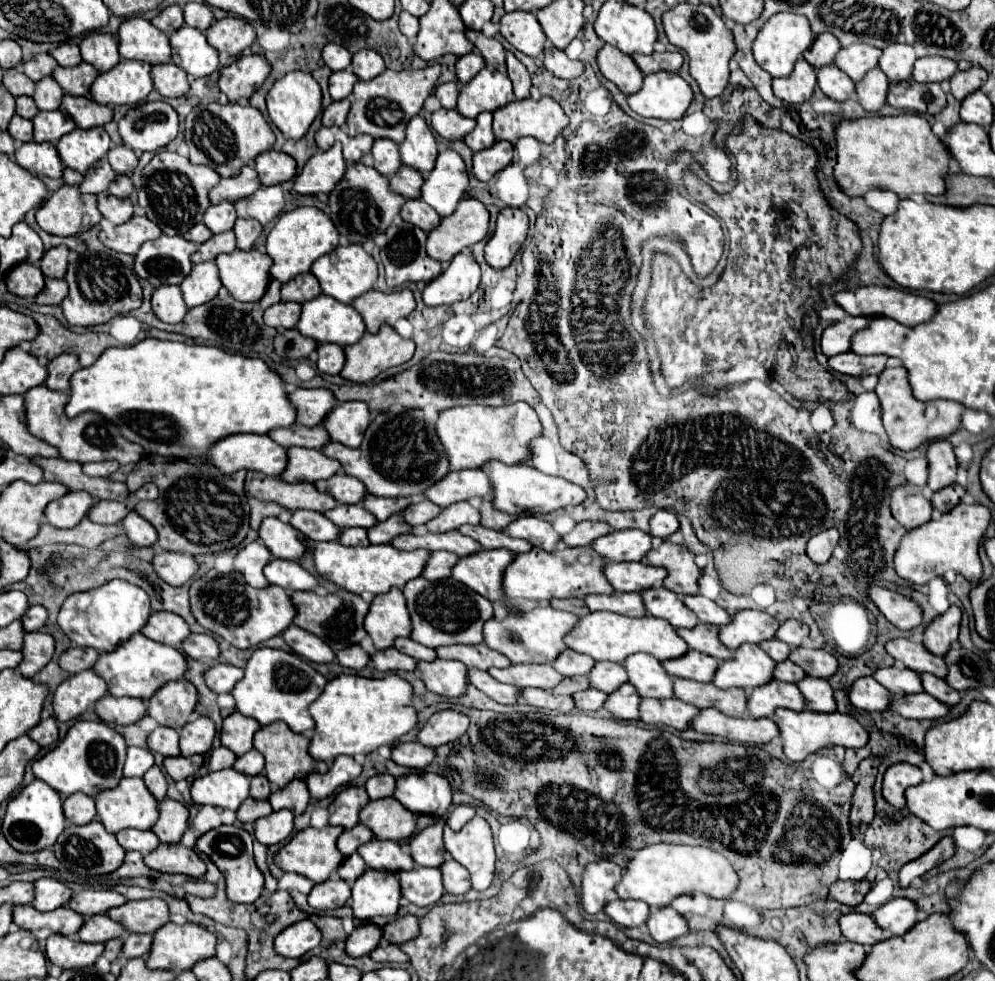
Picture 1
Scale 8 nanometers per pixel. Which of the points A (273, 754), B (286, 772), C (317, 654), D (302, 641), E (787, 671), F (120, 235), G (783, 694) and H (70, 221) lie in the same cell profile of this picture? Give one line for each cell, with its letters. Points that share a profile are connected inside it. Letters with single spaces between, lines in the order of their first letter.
A B
C D
E
F
G
H

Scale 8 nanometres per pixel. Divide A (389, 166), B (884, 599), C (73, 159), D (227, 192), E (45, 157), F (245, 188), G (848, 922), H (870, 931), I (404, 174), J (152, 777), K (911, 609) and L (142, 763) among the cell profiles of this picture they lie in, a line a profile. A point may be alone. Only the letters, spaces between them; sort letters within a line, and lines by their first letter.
A
B K
C
D F
E
G H
I
J
L

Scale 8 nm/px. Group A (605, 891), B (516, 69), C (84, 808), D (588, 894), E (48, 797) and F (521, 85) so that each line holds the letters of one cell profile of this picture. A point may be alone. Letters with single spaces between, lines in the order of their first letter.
A D
B F
C
E

